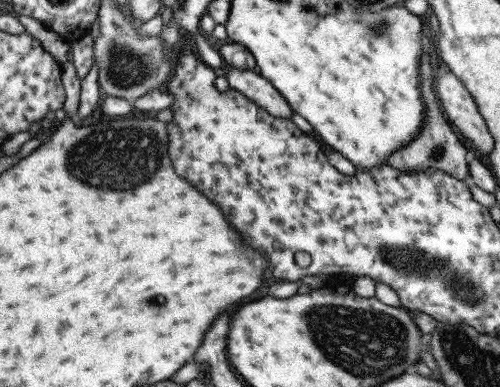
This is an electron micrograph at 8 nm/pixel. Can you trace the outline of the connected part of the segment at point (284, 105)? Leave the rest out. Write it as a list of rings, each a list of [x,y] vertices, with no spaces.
[[[224,66],[219,73],[228,79],[230,88],[242,93],[256,105],[263,107],[274,117],[288,119],[292,117],[293,109],[290,104],[268,82],[253,70],[238,70]]]

